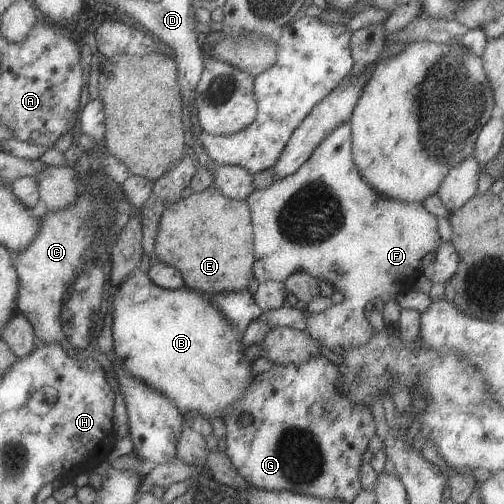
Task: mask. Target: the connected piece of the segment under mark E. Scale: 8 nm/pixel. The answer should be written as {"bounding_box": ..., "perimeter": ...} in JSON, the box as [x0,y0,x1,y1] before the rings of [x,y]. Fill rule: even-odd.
{"bounding_box":[155,186,253,296],"perimeter":[[[211,186],[179,199],[163,211],[155,255],[181,273],[188,289],[206,296],[247,288],[253,280],[253,233],[246,201],[230,199]]]}

